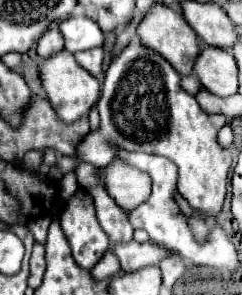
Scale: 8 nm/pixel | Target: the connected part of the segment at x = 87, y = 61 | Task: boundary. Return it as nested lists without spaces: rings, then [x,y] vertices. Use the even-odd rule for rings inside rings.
[[[93,48],[93,50],[83,50],[75,54],[75,60],[93,76],[97,76],[101,72],[103,66],[103,50],[101,48]]]

